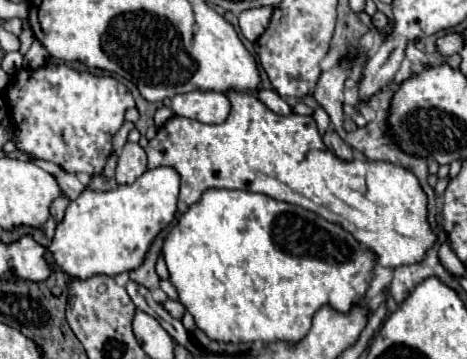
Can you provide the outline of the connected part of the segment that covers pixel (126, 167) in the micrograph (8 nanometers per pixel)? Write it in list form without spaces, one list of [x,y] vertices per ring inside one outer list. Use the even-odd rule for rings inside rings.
[[[126,143],[122,153],[118,155],[116,181],[118,183],[134,183],[146,171],[146,151],[140,143]]]

